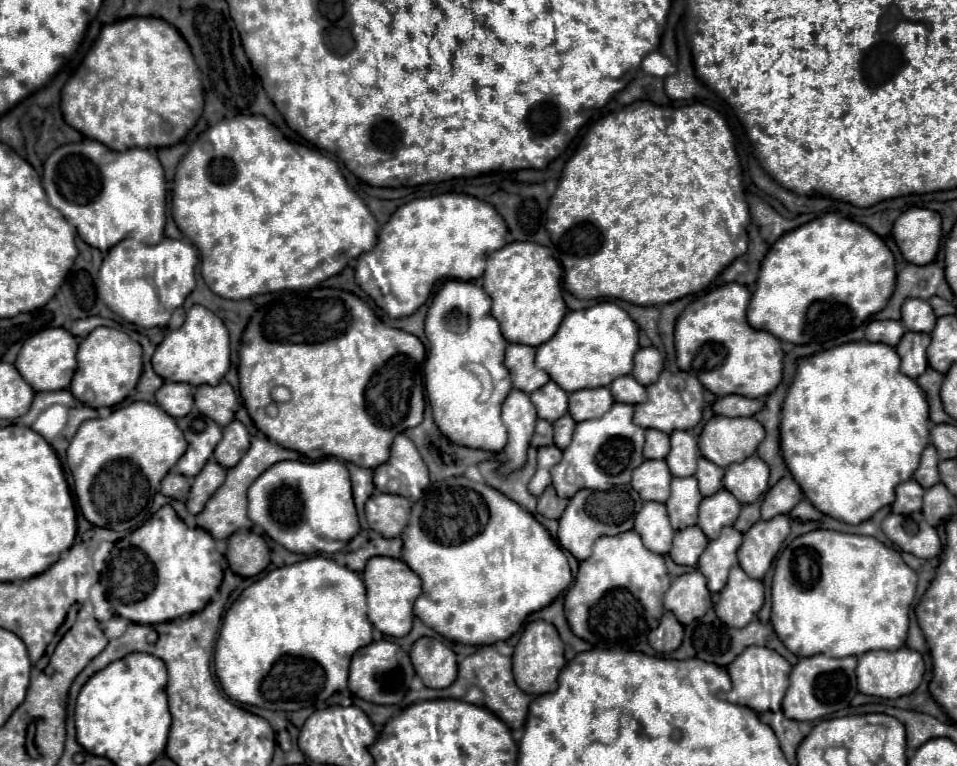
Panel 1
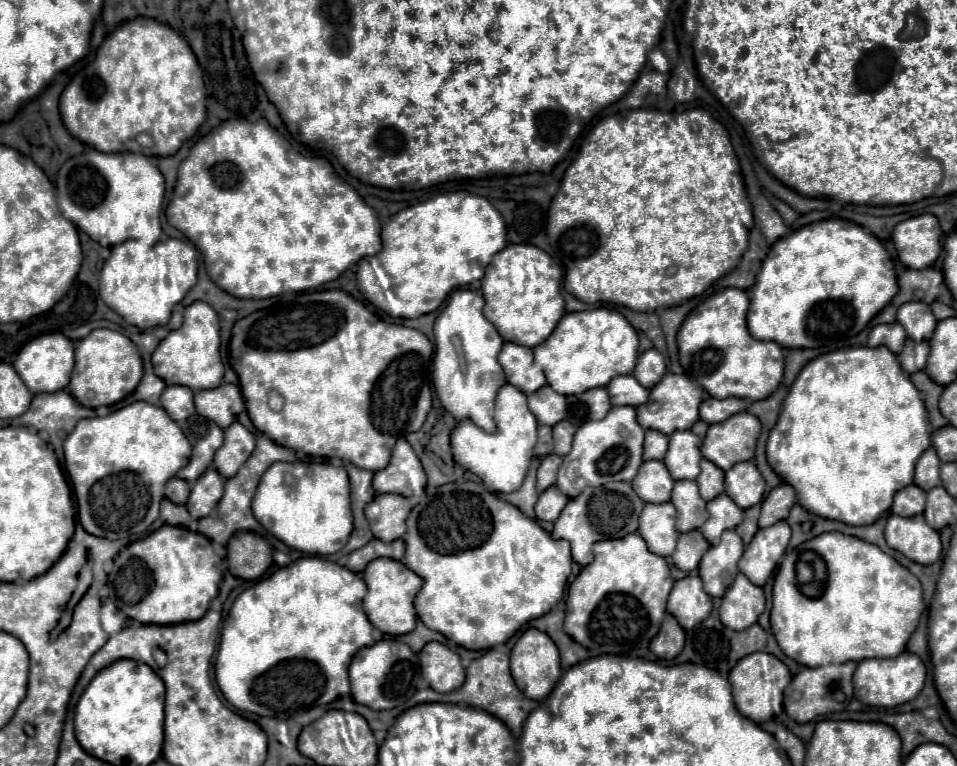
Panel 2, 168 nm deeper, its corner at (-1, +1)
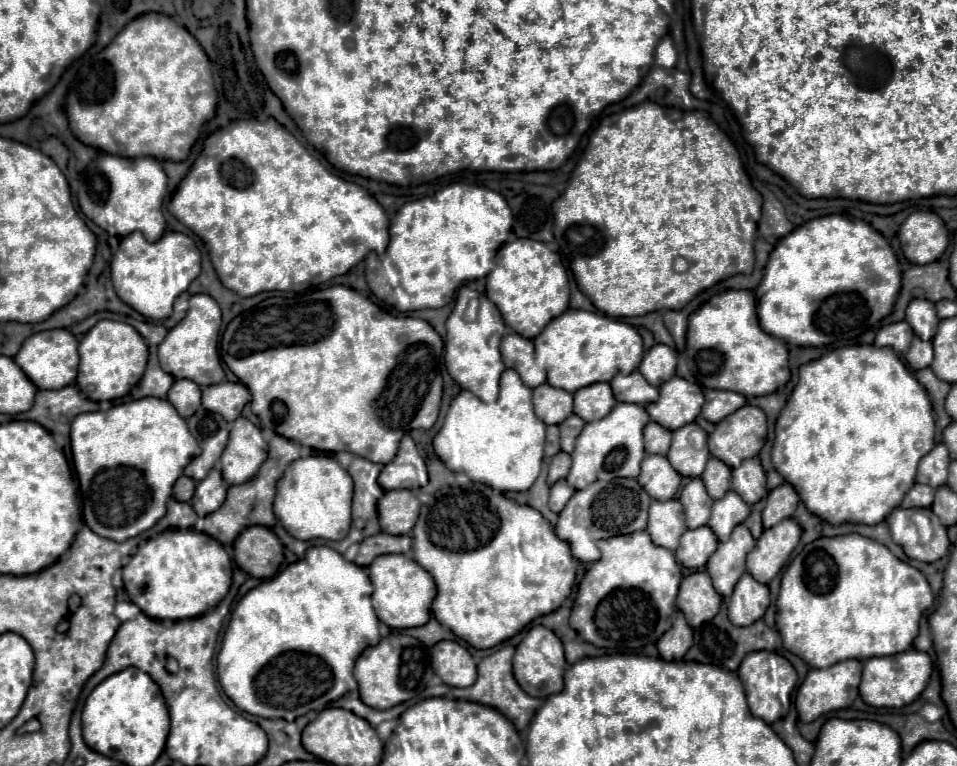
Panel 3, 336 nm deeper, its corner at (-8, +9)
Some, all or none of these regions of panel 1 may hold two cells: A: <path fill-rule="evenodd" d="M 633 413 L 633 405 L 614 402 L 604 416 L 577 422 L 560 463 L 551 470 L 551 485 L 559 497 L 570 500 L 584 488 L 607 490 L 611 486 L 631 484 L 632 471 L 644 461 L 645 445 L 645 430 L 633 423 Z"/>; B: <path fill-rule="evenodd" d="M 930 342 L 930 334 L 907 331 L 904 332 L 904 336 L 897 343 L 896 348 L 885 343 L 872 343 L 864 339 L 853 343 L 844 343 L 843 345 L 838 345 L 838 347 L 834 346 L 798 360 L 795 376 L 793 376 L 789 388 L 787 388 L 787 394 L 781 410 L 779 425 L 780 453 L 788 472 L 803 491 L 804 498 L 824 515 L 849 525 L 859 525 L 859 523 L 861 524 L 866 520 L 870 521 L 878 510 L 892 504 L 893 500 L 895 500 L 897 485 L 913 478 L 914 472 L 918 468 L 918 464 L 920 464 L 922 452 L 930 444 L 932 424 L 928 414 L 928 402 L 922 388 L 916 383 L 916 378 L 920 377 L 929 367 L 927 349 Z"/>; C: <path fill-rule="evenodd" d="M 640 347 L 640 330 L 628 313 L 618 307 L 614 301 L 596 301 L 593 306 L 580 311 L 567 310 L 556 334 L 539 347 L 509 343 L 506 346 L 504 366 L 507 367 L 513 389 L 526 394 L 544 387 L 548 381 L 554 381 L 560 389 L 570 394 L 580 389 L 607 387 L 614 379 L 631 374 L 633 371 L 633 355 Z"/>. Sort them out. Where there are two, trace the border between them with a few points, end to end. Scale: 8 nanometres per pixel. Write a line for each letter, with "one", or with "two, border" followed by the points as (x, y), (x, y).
A: one
B: two, border (896, 348), (895, 353), (900, 360), (899, 369), (915, 380)
C: two, border (535, 348), (534, 363), (551, 379)

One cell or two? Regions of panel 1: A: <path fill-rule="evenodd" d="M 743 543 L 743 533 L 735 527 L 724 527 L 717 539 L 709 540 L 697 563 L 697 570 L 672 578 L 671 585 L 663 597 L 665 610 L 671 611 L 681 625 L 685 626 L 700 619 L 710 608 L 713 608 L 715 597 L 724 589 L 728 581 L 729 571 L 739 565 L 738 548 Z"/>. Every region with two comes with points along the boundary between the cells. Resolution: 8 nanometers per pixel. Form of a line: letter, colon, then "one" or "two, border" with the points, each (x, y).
A: two, border (697, 569), (705, 578), (707, 589), (714, 595)

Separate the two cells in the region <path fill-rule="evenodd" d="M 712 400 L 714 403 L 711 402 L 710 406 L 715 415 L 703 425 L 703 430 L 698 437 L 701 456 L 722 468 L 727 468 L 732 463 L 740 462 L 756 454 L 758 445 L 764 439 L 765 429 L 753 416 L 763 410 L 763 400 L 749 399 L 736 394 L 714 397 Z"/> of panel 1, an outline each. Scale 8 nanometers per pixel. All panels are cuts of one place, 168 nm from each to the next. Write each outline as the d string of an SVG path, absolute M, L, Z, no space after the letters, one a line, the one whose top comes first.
M736 394L714 397L712 400L714 400L714 403L710 403L712 412L726 417L751 417L764 408L761 398L749 399Z
M713 415L699 435L701 456L722 468L756 454L765 429L751 417Z

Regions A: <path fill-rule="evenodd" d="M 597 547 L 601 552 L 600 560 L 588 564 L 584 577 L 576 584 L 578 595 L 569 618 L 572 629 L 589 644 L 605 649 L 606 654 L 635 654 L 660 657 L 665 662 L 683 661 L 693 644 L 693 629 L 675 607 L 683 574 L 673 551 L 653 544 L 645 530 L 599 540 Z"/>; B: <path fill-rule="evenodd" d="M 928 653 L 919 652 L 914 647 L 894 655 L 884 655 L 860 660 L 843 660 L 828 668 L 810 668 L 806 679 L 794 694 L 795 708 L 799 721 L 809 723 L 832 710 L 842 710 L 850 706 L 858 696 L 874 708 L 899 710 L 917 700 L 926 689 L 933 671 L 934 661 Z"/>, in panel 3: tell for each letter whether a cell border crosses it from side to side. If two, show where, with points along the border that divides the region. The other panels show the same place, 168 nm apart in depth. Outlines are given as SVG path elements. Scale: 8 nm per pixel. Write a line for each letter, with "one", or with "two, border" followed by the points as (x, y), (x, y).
A: two, border (676, 610), (670, 616), (670, 626), (656, 643), (659, 656)
B: two, border (863, 661), (857, 691), (859, 695)

